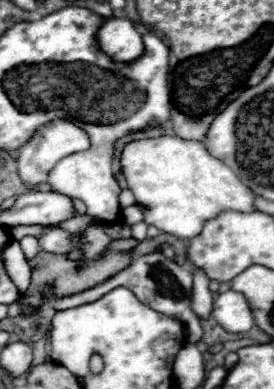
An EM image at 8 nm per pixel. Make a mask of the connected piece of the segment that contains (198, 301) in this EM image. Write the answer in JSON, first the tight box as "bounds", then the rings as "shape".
{"bounds":[190,268,214,320],"shape":[[[194,268],[192,274],[194,274],[194,288],[192,288],[192,294],[190,294],[192,310],[194,310],[194,314],[198,318],[206,320],[212,314],[212,302],[214,302],[212,292],[208,290],[210,278],[202,270],[198,270],[198,268]]]}

